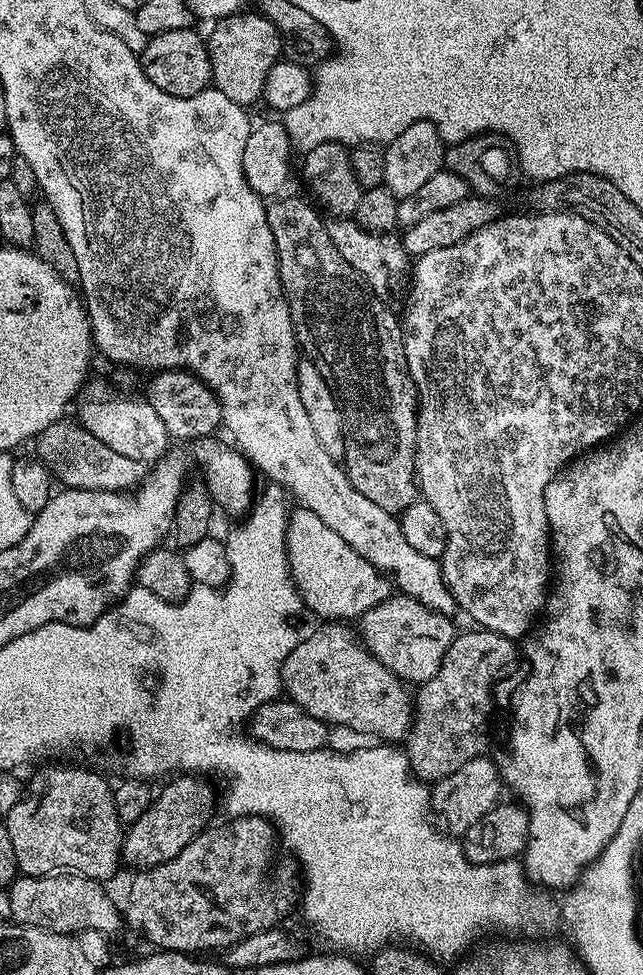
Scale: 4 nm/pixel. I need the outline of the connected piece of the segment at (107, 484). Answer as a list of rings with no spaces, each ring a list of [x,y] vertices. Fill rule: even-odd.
[[[68,418],[55,420],[50,426],[46,426],[46,430],[35,437],[35,444],[35,455],[40,463],[59,483],[61,480],[64,488],[126,492],[135,489],[146,475],[146,466],[142,462],[110,450],[106,442],[98,442],[94,434],[90,434],[79,423],[71,424]]]

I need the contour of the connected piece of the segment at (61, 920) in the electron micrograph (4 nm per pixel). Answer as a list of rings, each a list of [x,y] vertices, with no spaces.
[[[59,871],[51,876],[17,875],[8,888],[12,920],[31,928],[45,928],[51,932],[103,932],[113,934],[122,928],[122,912],[99,880],[80,876],[77,872]]]

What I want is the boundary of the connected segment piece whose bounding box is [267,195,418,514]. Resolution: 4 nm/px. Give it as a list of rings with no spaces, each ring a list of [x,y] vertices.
[[[287,196],[273,199],[267,205],[267,210],[270,230],[276,243],[278,274],[296,331],[299,351],[310,362],[314,362],[314,366],[318,366],[318,374],[326,378],[326,386],[330,386],[336,396],[336,403],[340,406],[344,435],[342,467],[348,475],[348,481],[352,483],[354,490],[358,490],[358,494],[366,494],[366,498],[370,498],[370,502],[375,502],[377,506],[382,506],[382,510],[399,514],[406,511],[418,498],[418,397],[404,357],[404,330],[401,321],[397,313],[395,316],[380,301],[381,297],[364,283],[363,275],[352,268],[346,258],[342,258],[338,246],[330,242],[325,221],[320,221],[321,213],[311,203],[308,205],[296,196]]]

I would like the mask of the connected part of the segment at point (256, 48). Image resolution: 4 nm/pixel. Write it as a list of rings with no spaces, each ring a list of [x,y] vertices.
[[[259,11],[247,12],[224,17],[213,27],[216,29],[212,33],[207,33],[206,43],[214,87],[222,90],[230,102],[251,106],[255,100],[259,101],[263,97],[266,78],[281,59],[282,37],[280,31]]]

